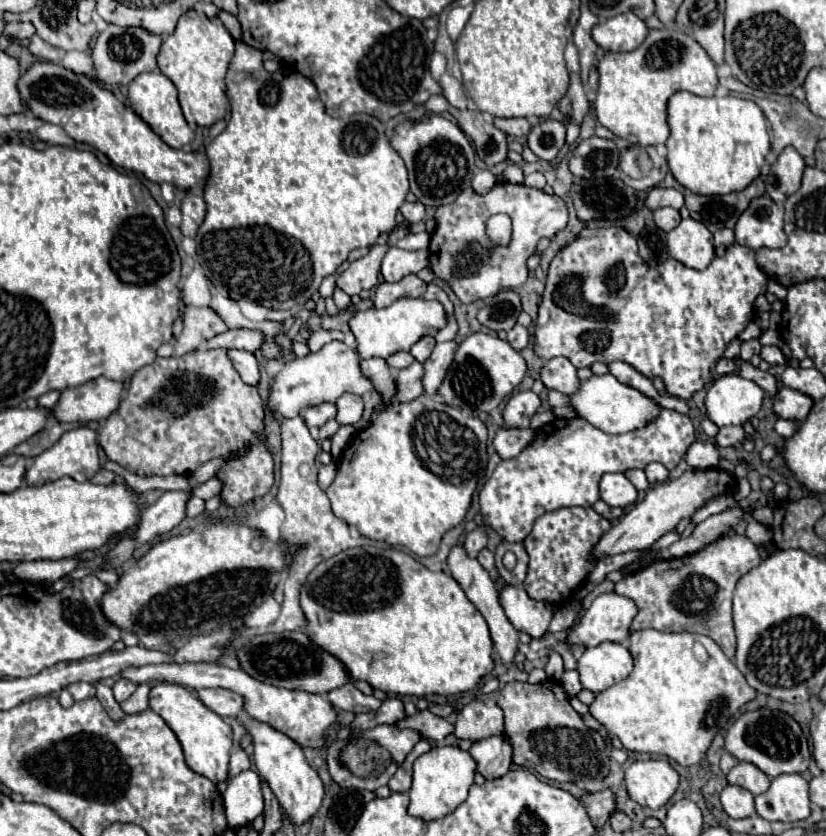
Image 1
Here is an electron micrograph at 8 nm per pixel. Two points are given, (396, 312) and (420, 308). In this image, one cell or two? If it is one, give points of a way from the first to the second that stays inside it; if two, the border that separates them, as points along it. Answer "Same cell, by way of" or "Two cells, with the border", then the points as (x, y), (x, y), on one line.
Same cell, by way of (407, 308)

